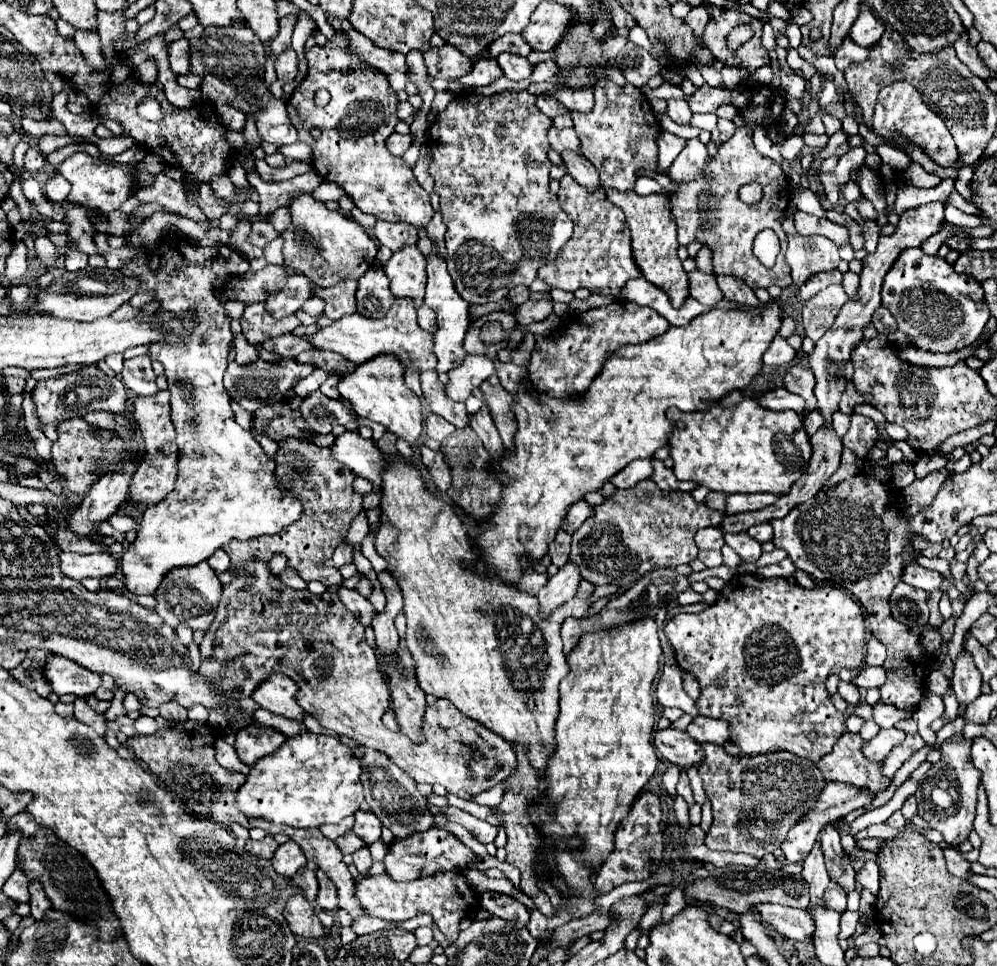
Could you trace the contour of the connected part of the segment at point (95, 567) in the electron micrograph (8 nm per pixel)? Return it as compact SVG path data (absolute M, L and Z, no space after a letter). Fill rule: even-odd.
M61 553L61 571L77 581L87 577L103 579L119 575L119 561L111 553L95 553L95 555L77 555L77 553Z

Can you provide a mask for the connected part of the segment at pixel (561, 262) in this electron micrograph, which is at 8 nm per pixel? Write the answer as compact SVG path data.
M565 175L561 179L561 189L557 193L561 209L571 217L575 231L569 243L563 247L559 259L539 269L539 279L545 281L551 289L563 291L577 291L579 287L587 287L591 293L603 295L617 295L625 281L633 277L641 277L637 265L633 263L631 243L629 243L629 227L625 227L625 215L621 209L613 207L605 191L589 191L581 187L575 179Z

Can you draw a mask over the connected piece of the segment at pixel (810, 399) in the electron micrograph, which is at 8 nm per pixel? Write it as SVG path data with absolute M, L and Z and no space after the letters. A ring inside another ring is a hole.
M799 361L799 363L795 363L795 365L791 365L787 369L785 389L805 399L803 415L807 415L807 413L817 409L817 399L813 395L813 387L815 387L815 377L813 377L813 371L805 363Z

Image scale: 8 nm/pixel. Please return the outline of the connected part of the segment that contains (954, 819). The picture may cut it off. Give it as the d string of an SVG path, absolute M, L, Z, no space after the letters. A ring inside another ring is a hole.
M955 733L949 739L945 739L939 745L939 751L941 759L933 763L931 769L919 781L915 799L919 801L919 815L931 825L931 829L937 829L943 835L945 843L959 845L967 839L969 831L973 829L981 771L973 765L969 741L961 733Z

